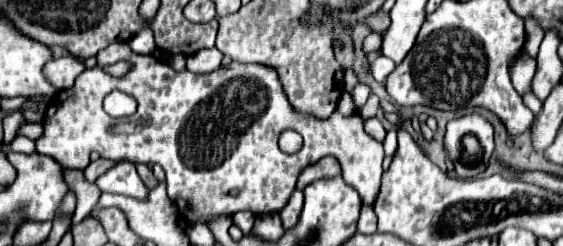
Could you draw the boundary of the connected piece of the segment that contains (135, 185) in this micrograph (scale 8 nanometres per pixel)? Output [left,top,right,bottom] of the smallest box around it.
[96,161,148,199]

